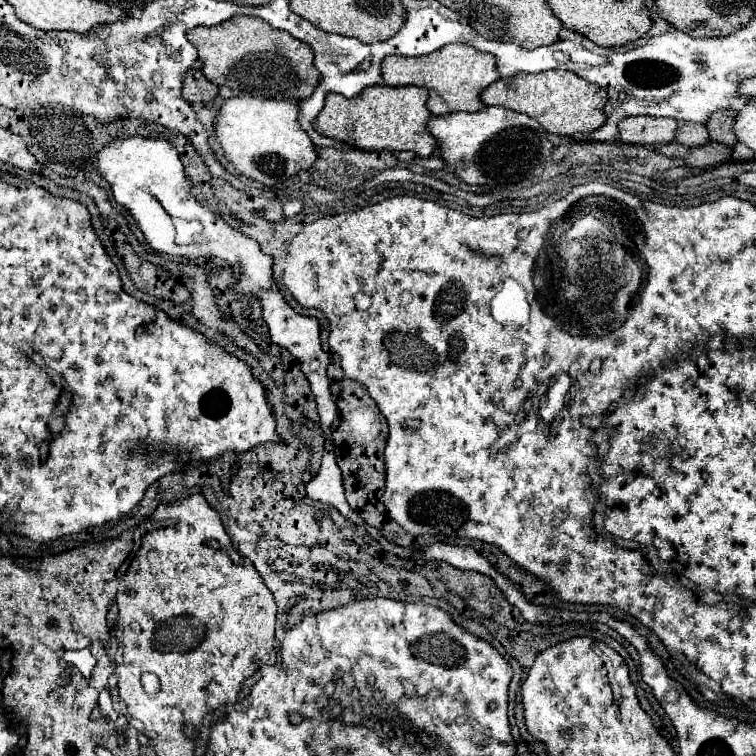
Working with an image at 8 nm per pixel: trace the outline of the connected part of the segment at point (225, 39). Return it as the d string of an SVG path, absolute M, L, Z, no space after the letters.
M233 16L217 26L197 26L187 32L203 62L203 74L217 86L241 90L263 98L305 100L319 84L319 72L313 66L313 50L283 30L271 28L261 18Z

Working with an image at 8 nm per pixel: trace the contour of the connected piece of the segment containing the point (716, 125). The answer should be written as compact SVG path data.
M719 110L719 112L711 114L711 118L705 122L709 140L725 144L725 146L733 146L737 142L733 136L733 120L735 120L733 110Z

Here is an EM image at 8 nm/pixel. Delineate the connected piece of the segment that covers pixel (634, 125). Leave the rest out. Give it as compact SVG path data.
M629 116L619 122L619 138L627 144L669 144L675 138L677 120L653 116Z

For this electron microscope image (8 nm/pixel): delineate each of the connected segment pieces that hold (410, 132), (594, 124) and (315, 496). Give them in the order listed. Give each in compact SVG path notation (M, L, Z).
M369 86L355 98L327 94L323 110L313 120L313 128L361 150L411 150L419 156L431 156L437 142L427 130L431 114L425 102L427 90L421 86Z
M549 70L549 72L537 72L537 74L515 74L511 78L499 78L497 82L493 82L491 86L487 86L481 92L481 102L485 106L503 106L515 112L523 112L531 118L535 118L547 132L551 134L561 134L561 136L571 136L575 132L591 132L597 130L603 122L605 122L605 104L607 104L607 92L601 86L589 84L587 80L579 78L577 74L569 72L569 70Z
M333 438L331 444L327 448L327 452L321 458L321 468L319 472L311 478L311 482L305 486L307 496L311 500L319 500L319 502L327 502L331 506L335 506L347 520L355 522L357 526L365 526L363 518L353 512L349 508L349 504L345 502L345 494L343 494L343 482L341 482L341 470L337 466L337 456L335 456L335 446L333 446Z

